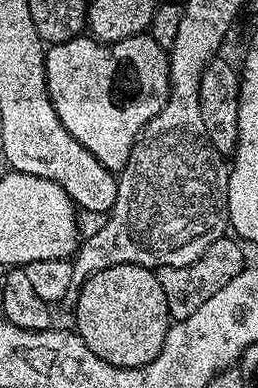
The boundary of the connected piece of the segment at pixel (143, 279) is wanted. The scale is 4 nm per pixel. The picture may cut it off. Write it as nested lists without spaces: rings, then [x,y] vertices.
[[[116,265],[115,267],[107,267],[103,271],[99,271],[95,275],[91,275],[86,279],[86,281],[80,282],[76,293],[77,325],[75,324],[75,331],[83,339],[83,343],[87,343],[87,347],[91,347],[91,351],[95,351],[95,355],[99,355],[99,359],[103,359],[108,365],[134,369],[135,367],[143,367],[147,363],[151,363],[151,359],[155,359],[155,355],[159,355],[163,351],[163,343],[169,334],[171,318],[167,311],[167,298],[163,296],[163,287],[159,287],[159,279],[157,278],[154,270],[145,269],[142,265]]]

